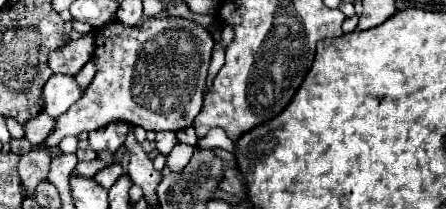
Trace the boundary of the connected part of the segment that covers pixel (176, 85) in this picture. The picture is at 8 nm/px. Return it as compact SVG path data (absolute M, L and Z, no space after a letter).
M147 18L139 26L125 26L117 20L111 20L105 26L95 28L93 32L95 32L93 60L97 74L93 82L83 90L81 98L63 116L55 120L51 134L39 144L41 150L57 146L65 136L79 136L81 132L91 132L111 122L131 122L147 130L171 130L171 132L183 130L193 124L195 116L203 108L205 76L213 50L213 38L205 28L185 18L167 18L167 20Z

